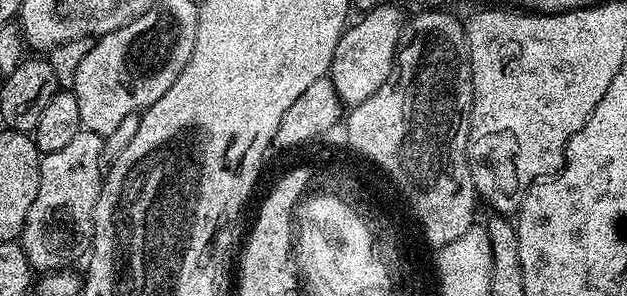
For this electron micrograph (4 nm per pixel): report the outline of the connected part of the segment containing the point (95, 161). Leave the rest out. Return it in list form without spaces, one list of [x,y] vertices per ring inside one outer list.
[[[82,131],[54,152],[41,157],[39,194],[27,210],[19,243],[25,257],[38,273],[69,270],[76,260],[84,261],[93,246],[93,207],[101,193],[104,139],[94,132]]]

